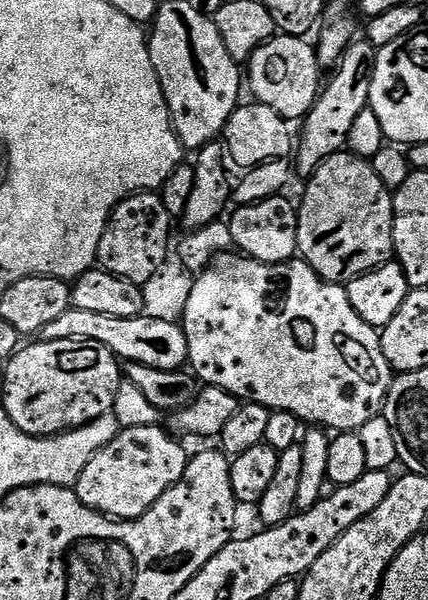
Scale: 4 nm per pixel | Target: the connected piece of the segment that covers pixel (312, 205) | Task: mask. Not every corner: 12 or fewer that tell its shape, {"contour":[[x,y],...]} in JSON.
{"contour":[[364,157],[308,178],[297,252],[348,283],[390,260],[393,193]]}

